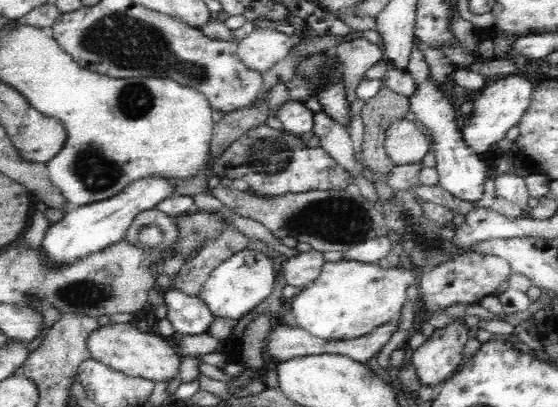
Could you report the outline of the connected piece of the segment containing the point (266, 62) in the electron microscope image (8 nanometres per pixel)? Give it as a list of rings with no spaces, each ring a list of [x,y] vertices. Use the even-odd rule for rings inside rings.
[[[255,29],[237,43],[237,57],[248,68],[263,73],[280,62],[299,40],[298,34],[288,36],[278,30]]]

